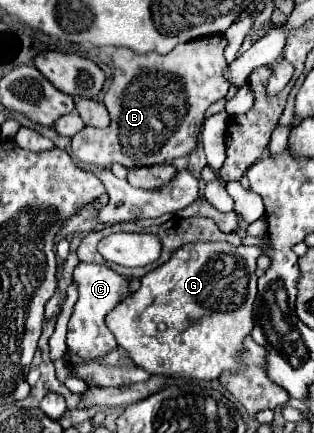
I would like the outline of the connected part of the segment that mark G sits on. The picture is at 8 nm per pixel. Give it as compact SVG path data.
M266 237L264 243L260 245L252 245L252 247L244 247L244 245L228 245L228 243L196 243L196 245L184 245L182 249L178 249L176 253L172 253L172 257L168 259L168 263L160 265L156 271L146 273L140 281L140 289L136 293L132 293L132 297L128 297L126 301L122 301L108 317L106 317L106 325L108 329L114 333L118 345L128 353L128 357L142 367L144 371L148 371L150 375L164 375L164 377L172 377L172 379L192 379L192 381L214 381L220 377L220 373L230 371L236 373L242 367L240 355L244 351L244 339L252 333L254 329L254 321L252 321L252 303L256 299L256 259L264 253L264 245L268 247L270 241Z

